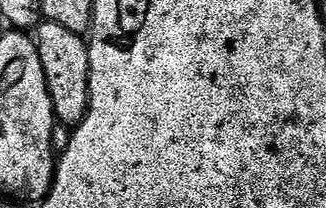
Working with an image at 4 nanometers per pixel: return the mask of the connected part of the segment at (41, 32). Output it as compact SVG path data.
M42 21L35 31L35 41L39 52L39 64L43 64L43 72L47 80L47 88L53 105L53 117L68 128L75 128L89 111L89 73L91 72L91 60L89 59L89 43L82 35L71 32L59 24L51 24Z

